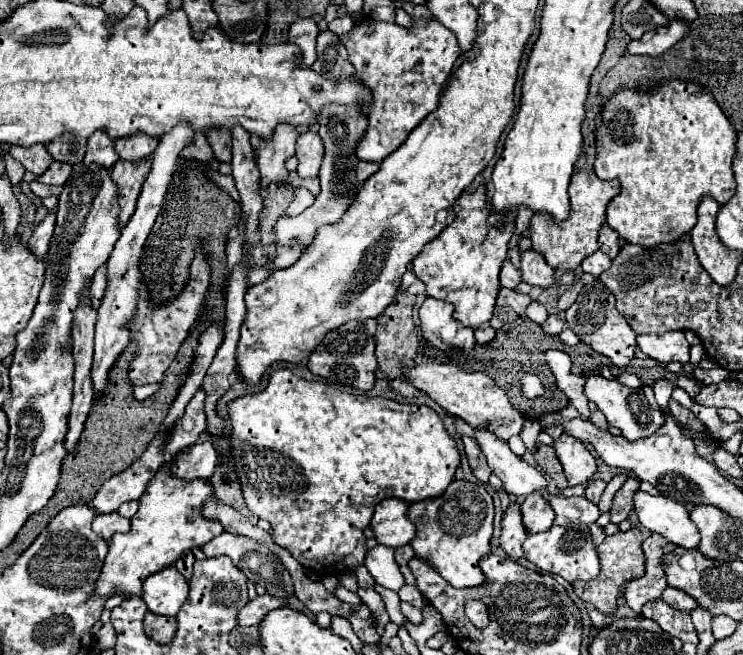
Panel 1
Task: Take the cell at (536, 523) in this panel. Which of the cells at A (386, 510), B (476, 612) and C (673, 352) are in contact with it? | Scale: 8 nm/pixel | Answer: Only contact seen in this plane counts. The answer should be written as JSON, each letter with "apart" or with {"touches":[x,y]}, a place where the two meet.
{"A":"apart","B":"apart","C":"apart"}

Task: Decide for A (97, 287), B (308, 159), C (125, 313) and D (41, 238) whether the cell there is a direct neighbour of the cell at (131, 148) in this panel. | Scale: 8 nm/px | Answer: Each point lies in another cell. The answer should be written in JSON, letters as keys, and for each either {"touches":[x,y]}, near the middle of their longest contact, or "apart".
{"A":"apart","B":"apart","C":{"touches":[155,149]},"D":"apart"}

